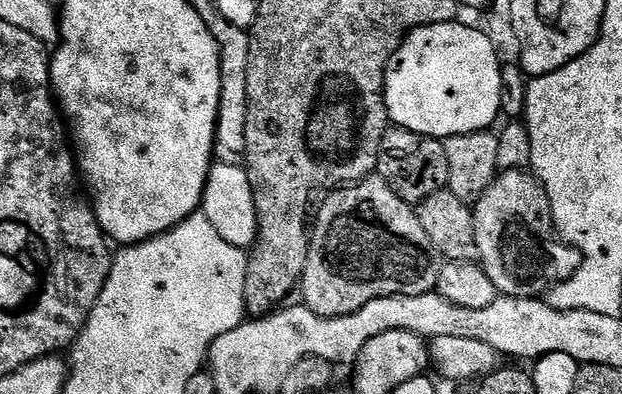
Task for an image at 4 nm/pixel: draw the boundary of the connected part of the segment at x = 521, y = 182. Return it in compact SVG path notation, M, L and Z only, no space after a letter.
M527 170L500 171L493 183L485 189L484 195L472 207L472 216L474 217L474 238L478 240L478 253L480 254L478 262L484 268L486 277L490 277L490 281L494 281L496 290L501 296L509 295L515 299L539 299L547 296L548 292L559 283L566 282L580 267L579 254L574 253L573 248L569 247L563 239L557 236L556 228L552 225L552 206L550 205L550 197L546 193L546 189L540 184L540 180Z

